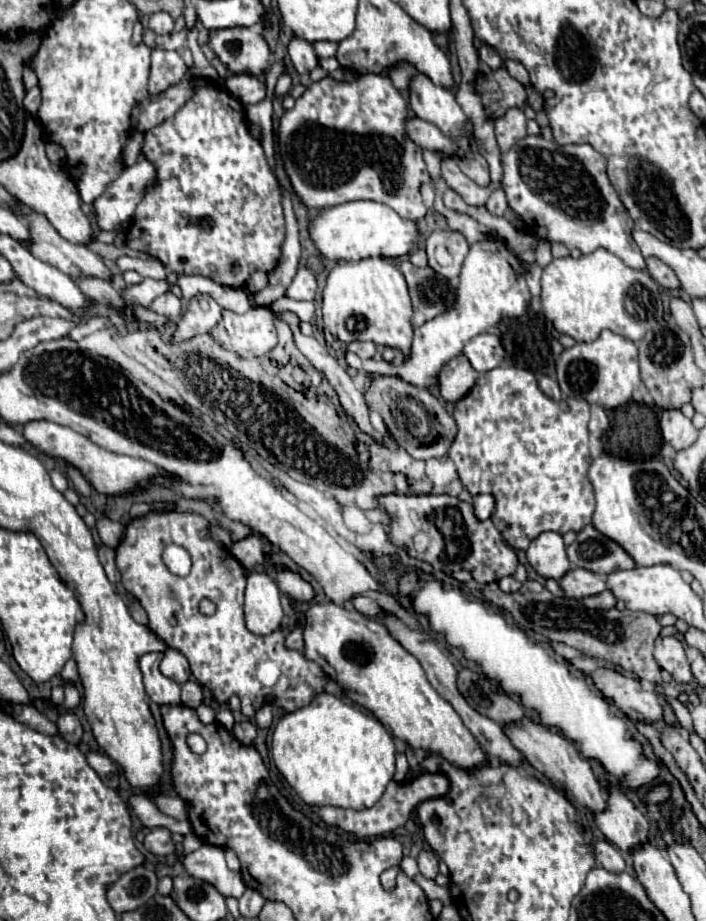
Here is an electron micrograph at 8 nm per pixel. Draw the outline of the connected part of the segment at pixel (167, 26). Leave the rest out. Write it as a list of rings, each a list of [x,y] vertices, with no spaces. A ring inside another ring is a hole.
[[[154,13],[150,15],[148,29],[152,29],[158,35],[168,35],[174,29],[174,19],[168,13]]]

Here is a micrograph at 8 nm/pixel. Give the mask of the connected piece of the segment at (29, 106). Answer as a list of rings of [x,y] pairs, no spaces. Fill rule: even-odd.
[[[38,85],[32,87],[32,89],[28,89],[26,99],[24,99],[24,107],[26,107],[26,111],[30,111],[32,115],[38,111],[38,107],[40,107],[40,87],[38,87]]]

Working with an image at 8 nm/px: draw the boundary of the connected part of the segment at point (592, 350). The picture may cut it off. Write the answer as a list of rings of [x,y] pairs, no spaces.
[[[608,329],[602,331],[600,337],[592,343],[576,343],[574,347],[564,349],[556,361],[556,371],[564,397],[582,397],[590,405],[596,403],[606,409],[626,405],[632,399],[634,389],[638,389],[638,385],[642,383],[636,345]]]

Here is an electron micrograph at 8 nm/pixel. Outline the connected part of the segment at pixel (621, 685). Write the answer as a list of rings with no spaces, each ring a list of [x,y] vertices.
[[[598,669],[590,677],[604,697],[614,701],[614,705],[632,721],[654,725],[656,721],[664,719],[664,709],[658,701],[658,695],[650,689],[644,689],[640,681],[624,677],[612,669]]]

